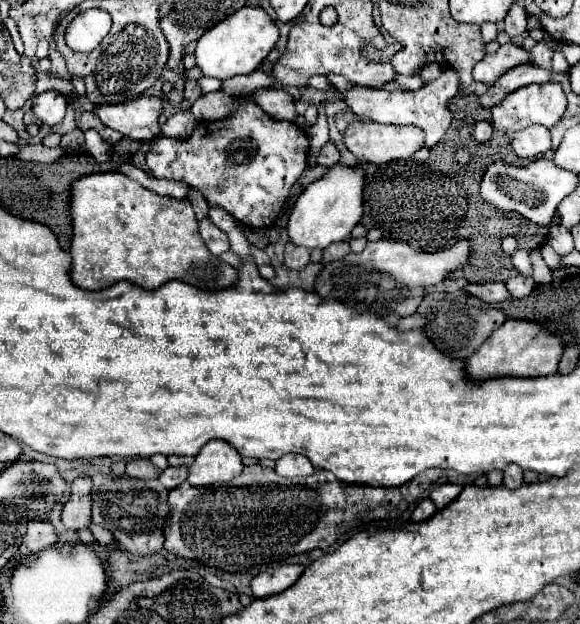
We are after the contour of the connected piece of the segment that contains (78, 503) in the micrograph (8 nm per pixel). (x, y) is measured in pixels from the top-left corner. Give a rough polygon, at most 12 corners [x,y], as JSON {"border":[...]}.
{"border":[[75,491],[63,507],[63,525],[83,529],[91,523],[91,493]]}

